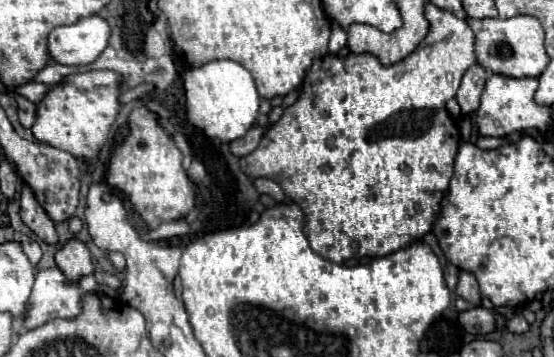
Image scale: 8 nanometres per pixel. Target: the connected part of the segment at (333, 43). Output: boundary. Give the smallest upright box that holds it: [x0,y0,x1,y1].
[328,24,346,54]

